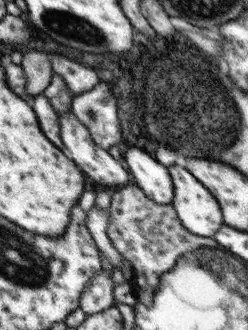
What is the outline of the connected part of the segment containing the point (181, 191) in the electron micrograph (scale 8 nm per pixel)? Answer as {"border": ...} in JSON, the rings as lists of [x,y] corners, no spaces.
{"border":[[[182,166],[168,167],[173,180],[172,206],[182,226],[196,236],[214,236],[224,224],[216,198]]]}

